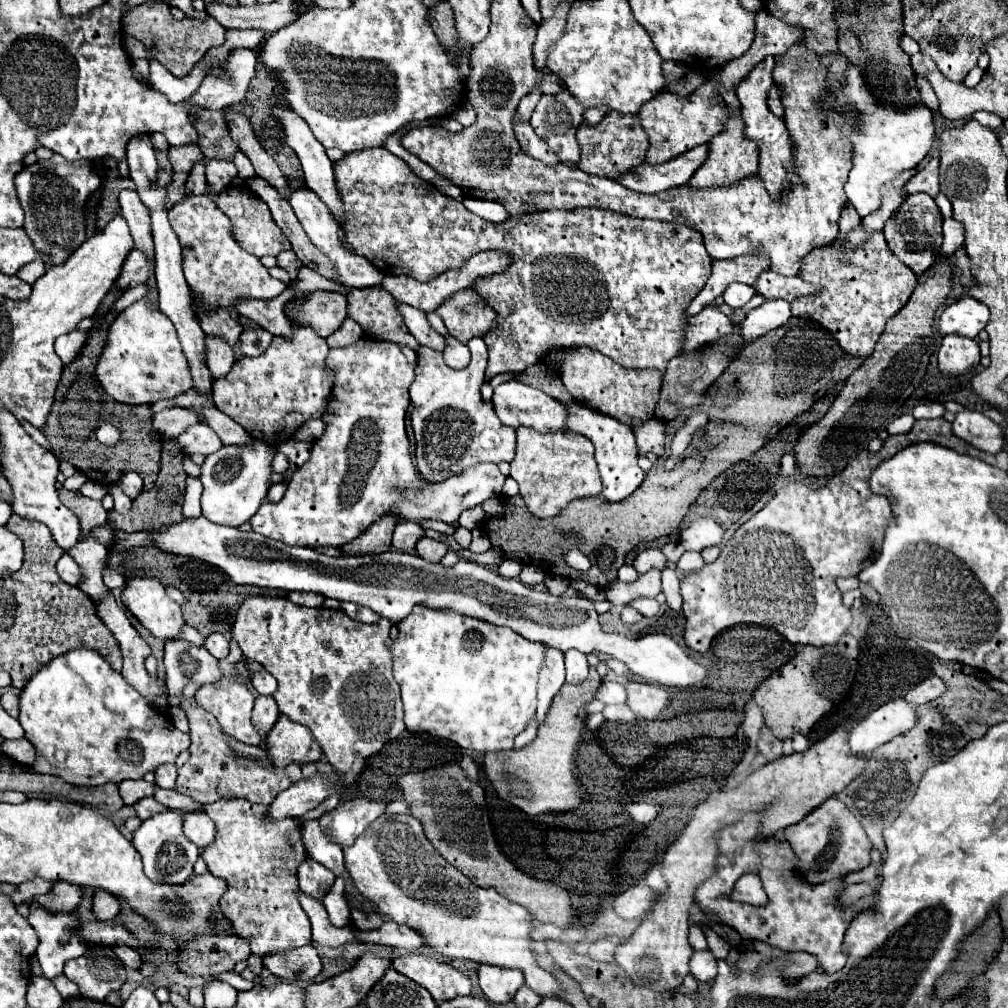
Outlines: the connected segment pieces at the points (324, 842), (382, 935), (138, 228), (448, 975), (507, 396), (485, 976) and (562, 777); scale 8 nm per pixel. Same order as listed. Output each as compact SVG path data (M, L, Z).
M306 821L302 825L302 843L312 859L320 861L324 867L332 869L336 875L338 873L344 875L344 855L340 851L340 845L324 837L324 831L320 829L318 821Z
M384 921L382 927L372 931L356 931L358 943L376 943L376 945L390 945L402 951L412 951L424 945L424 939L414 929L406 925L396 925L394 921Z
M124 189L120 193L120 207L122 217L130 227L130 235L134 239L134 247L140 249L148 261L154 265L154 241L152 241L152 227L150 227L150 213L146 205L140 201L136 191Z
M406 953L398 961L394 961L392 967L408 979L426 987L434 1001L448 1001L458 995L472 993L472 983L466 975L422 953Z
M508 381L508 383L502 383L498 385L498 389L494 391L494 409L496 409L496 415L500 417L500 421L504 425L510 425L510 427L532 427L540 433L550 433L550 431L566 431L564 429L564 407L560 401L556 401L554 397L530 387L530 385L524 385L520 381Z
M480 965L478 983L490 1001L508 1003L514 999L516 991L524 985L524 975L520 969Z
M592 667L586 681L578 685L564 683L562 689L554 695L552 705L548 709L548 715L544 723L538 727L538 735L532 743L518 751L498 751L498 753L486 753L484 757L484 769L494 785L496 793L518 807L520 811L528 815L540 815L540 813L562 813L576 809L580 805L580 793L578 793L578 781L574 777L574 751L580 741L580 731L586 721L586 703L594 699L596 689L600 687L602 679L598 671Z

